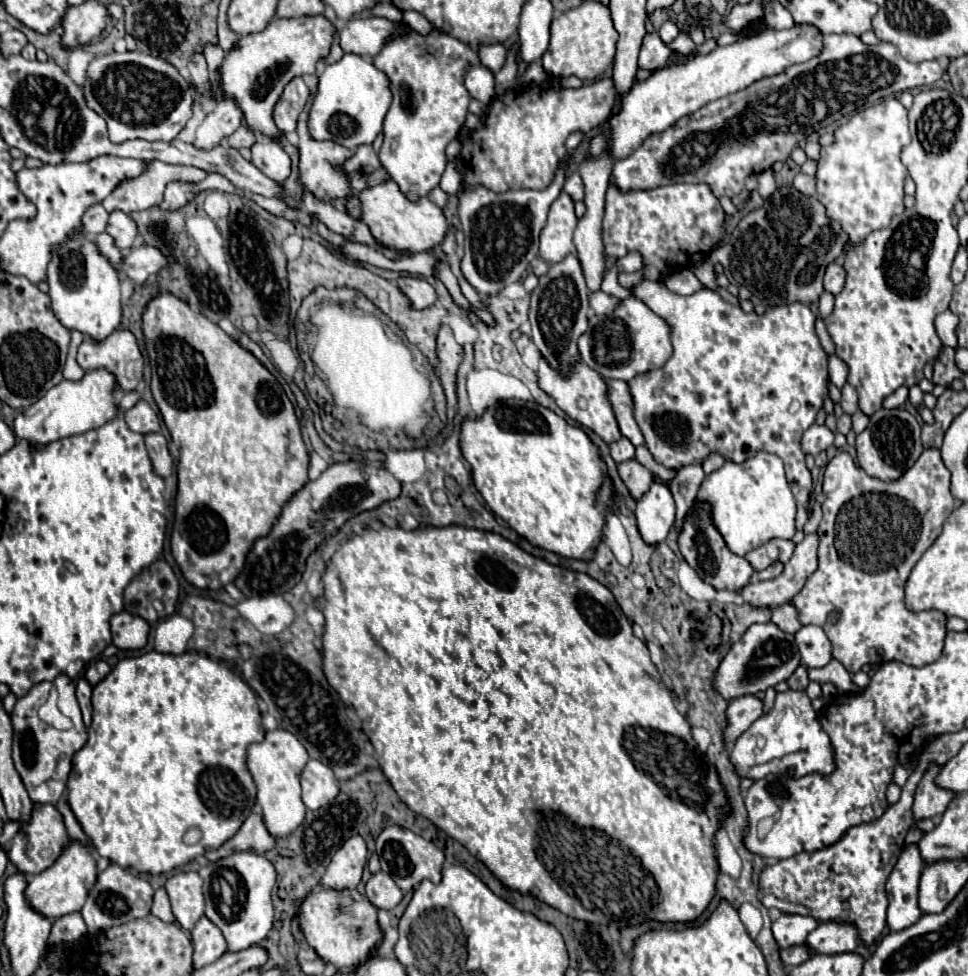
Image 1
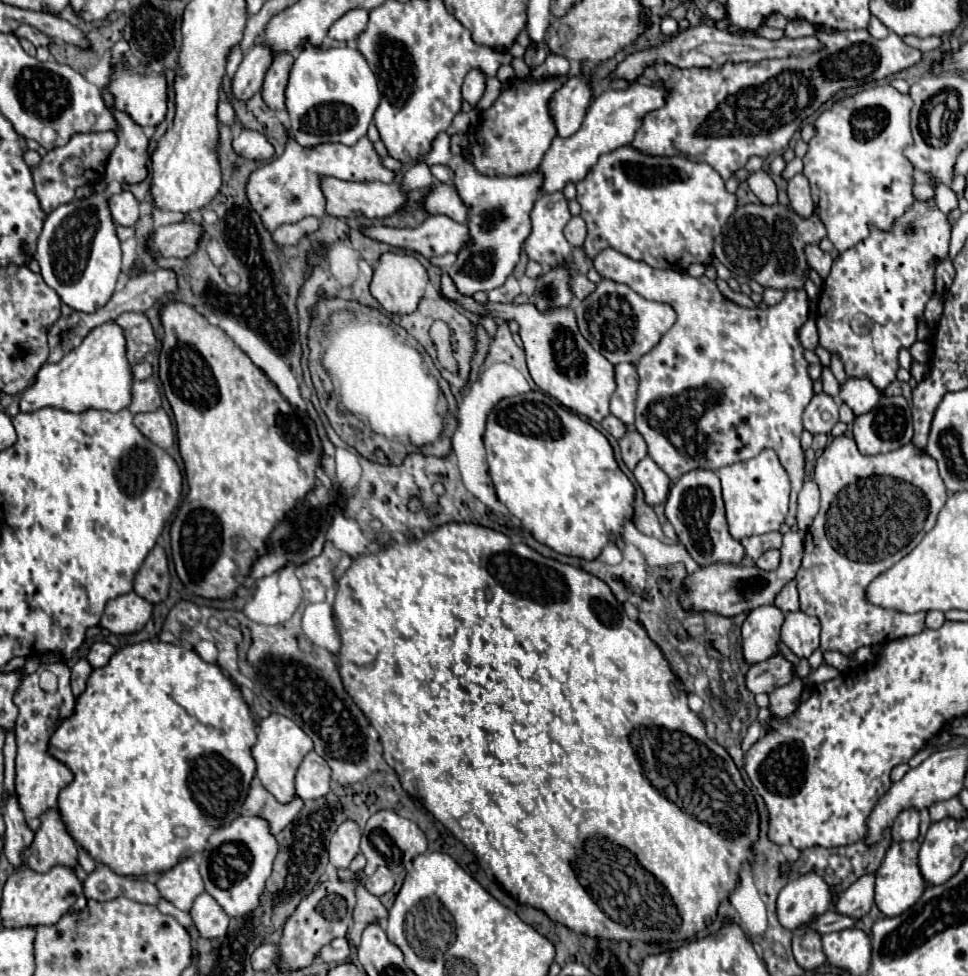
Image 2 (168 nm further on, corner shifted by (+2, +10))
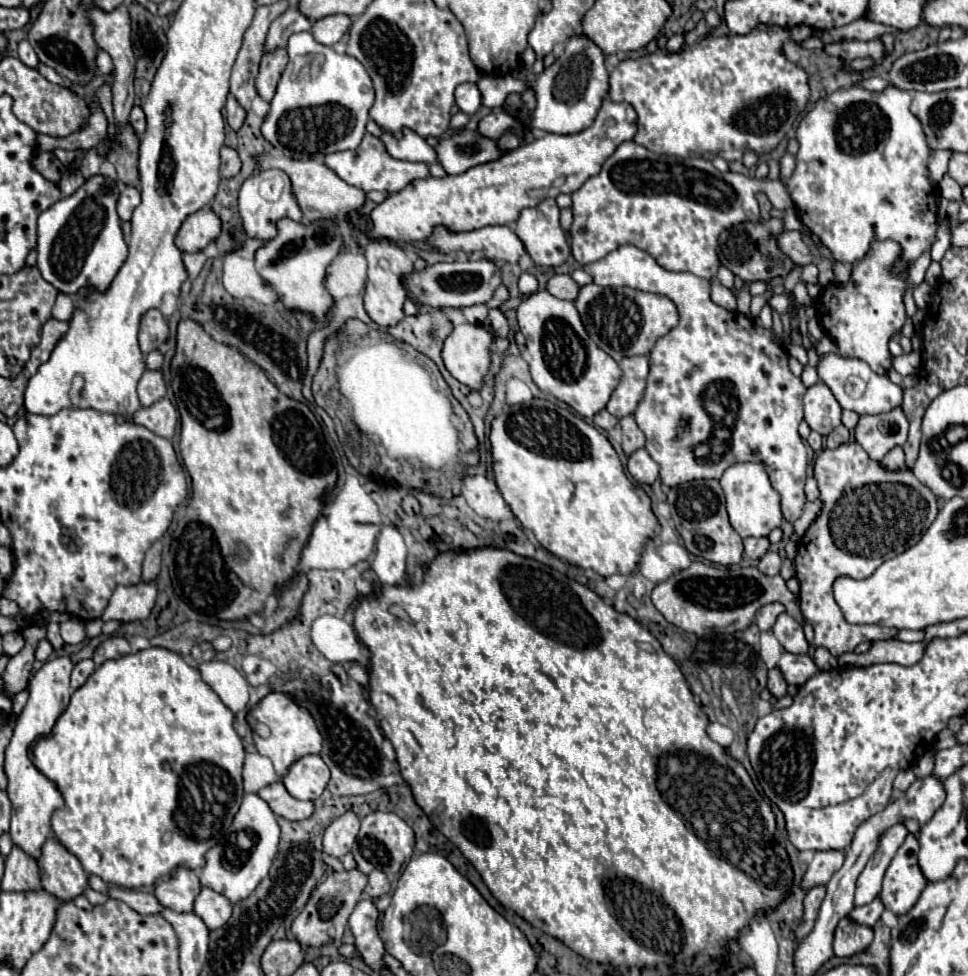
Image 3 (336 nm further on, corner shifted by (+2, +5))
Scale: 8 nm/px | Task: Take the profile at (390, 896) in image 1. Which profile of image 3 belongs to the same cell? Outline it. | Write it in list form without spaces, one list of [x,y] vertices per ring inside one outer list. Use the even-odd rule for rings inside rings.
[[[371,871],[369,873],[369,883],[365,887],[365,895],[371,899],[377,899],[381,895],[389,893],[389,879],[383,871]]]

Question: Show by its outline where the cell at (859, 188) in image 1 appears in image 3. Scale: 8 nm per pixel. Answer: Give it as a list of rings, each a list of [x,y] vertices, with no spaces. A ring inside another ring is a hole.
[[[861,87],[839,89],[817,101],[815,109],[809,111],[797,127],[797,165],[787,181],[787,189],[803,225],[809,227],[841,263],[851,265],[859,261],[867,253],[869,243],[879,239],[897,241],[903,247],[903,261],[913,263],[921,253],[929,251],[935,241],[939,191],[927,179],[929,147],[909,107],[909,91],[897,87],[885,91],[867,91]]]

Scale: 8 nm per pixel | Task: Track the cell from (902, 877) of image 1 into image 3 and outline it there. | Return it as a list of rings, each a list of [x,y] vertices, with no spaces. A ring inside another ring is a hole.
[[[909,833],[905,843],[895,853],[883,879],[883,889],[879,893],[879,899],[883,901],[885,909],[897,917],[909,911],[913,903],[917,903],[921,891],[927,885],[927,879],[917,865],[917,851],[919,843]]]

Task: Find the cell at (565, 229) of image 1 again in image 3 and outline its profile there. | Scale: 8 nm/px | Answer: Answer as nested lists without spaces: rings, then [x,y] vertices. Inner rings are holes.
[[[545,199],[537,207],[521,211],[515,235],[523,241],[525,251],[529,253],[529,257],[533,259],[533,263],[537,267],[559,267],[571,255],[571,247],[569,247],[567,237],[561,229],[561,223],[559,223],[559,213],[561,211],[559,211],[559,205],[555,199]]]

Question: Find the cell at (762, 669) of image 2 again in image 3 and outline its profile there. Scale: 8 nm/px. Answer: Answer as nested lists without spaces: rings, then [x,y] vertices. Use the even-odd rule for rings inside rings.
[[[787,651],[781,655],[777,669],[781,669],[787,685],[803,685],[819,671],[809,655],[793,655]]]

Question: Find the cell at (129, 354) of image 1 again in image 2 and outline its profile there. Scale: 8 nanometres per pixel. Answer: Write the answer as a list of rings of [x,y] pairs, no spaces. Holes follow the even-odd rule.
[[[125,312],[117,318],[117,324],[125,330],[129,362],[141,362],[143,356],[149,352],[149,346],[157,344],[149,318],[141,312]]]

